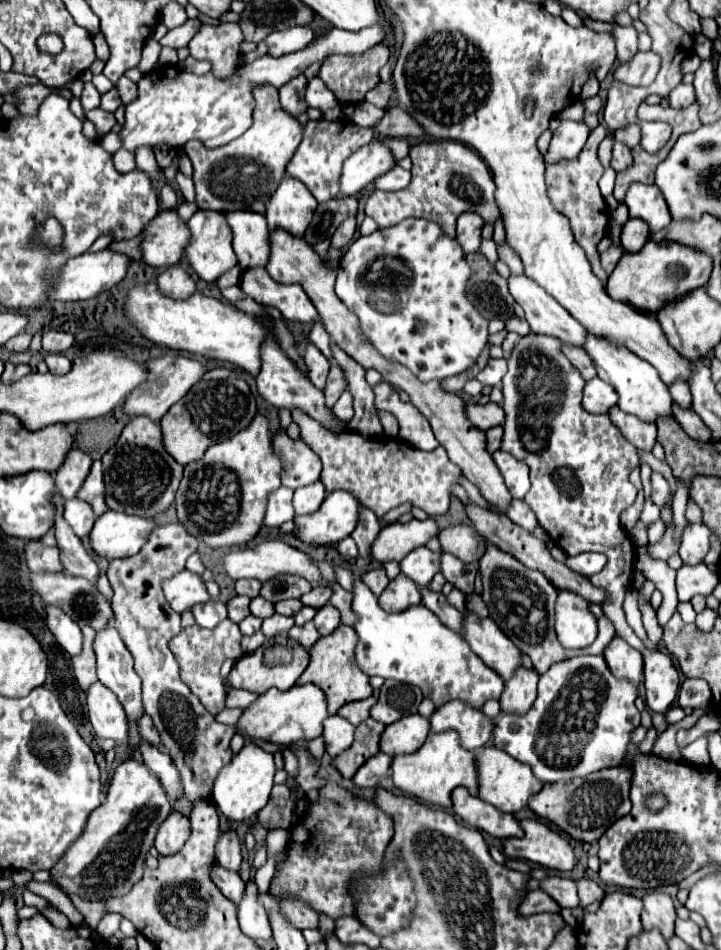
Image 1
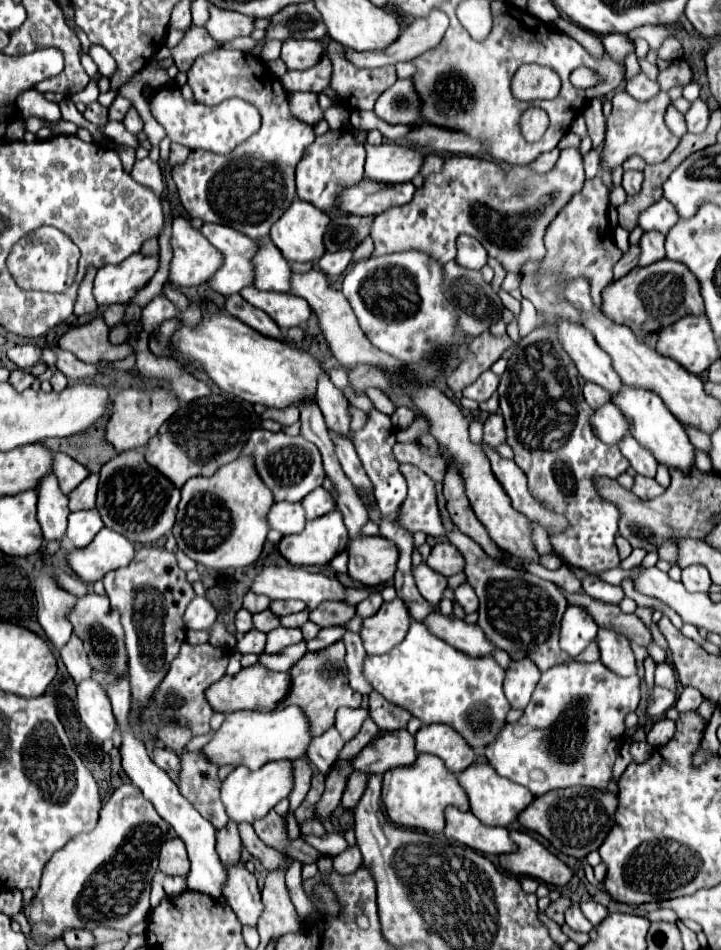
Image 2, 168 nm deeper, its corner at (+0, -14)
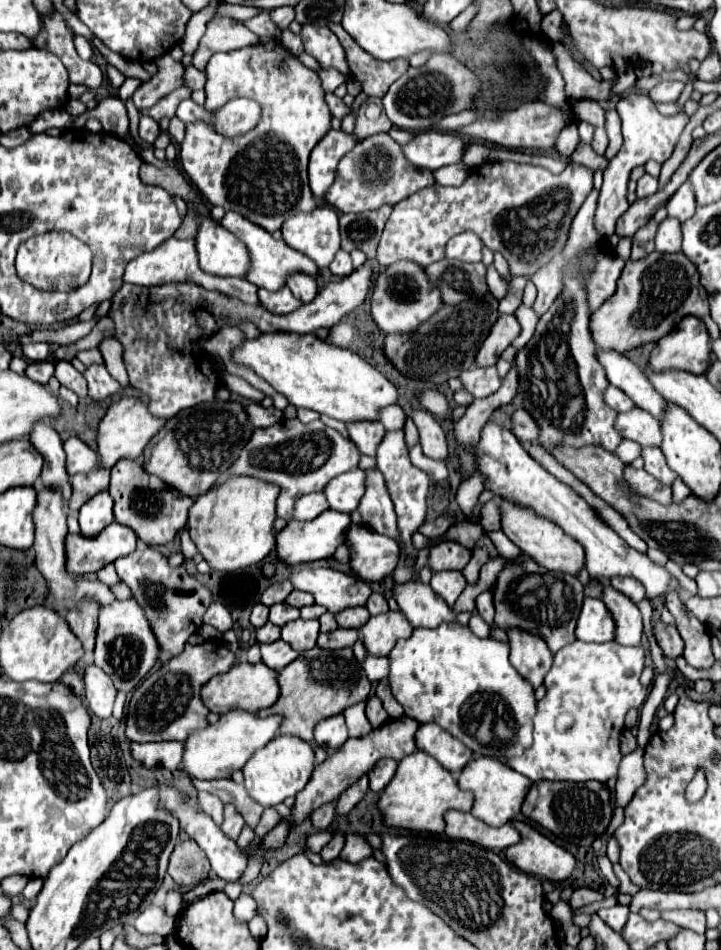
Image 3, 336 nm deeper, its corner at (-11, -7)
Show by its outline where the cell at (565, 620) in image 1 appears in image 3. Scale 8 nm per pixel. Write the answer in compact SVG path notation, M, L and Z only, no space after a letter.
M586 597L582 613L578 617L576 637L588 643L606 643L612 641L616 633L616 623L602 599Z

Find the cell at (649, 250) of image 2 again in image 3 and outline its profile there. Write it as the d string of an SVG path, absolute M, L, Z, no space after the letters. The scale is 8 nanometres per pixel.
M668 217L666 221L660 223L658 233L656 233L656 251L662 253L678 253L680 243L682 243L682 223L678 219Z

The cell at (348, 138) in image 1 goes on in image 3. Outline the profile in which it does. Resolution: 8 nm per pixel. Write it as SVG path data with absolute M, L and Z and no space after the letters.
M330 129L312 149L308 175L310 175L310 189L318 199L322 199L322 195L334 183L336 165L352 149L352 145L356 145L354 135Z

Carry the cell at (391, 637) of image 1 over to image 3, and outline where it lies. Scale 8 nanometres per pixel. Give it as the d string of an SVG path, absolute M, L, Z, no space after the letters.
M440 623L434 629L414 629L412 637L396 643L390 659L390 687L402 703L404 715L420 723L438 723L450 735L460 739L474 753L508 761L522 755L532 745L532 717L536 713L534 687L520 677L508 661L510 647L494 639L480 639L468 627L458 623Z

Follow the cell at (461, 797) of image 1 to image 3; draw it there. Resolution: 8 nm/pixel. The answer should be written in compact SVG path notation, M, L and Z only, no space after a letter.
M454 809L444 815L444 821L446 821L444 833L448 837L464 839L484 849L506 849L520 841L520 833L510 823L502 827L490 827L478 821L472 813L462 813Z

